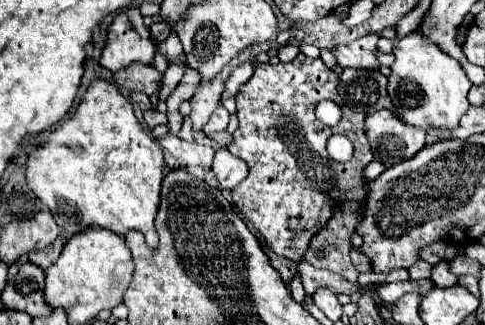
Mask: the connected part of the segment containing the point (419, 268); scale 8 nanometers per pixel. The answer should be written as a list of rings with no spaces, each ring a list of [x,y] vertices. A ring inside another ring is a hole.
[[[417,260],[417,262],[413,264],[413,268],[409,268],[409,276],[411,276],[413,280],[431,276],[431,264],[427,264],[425,260]]]

